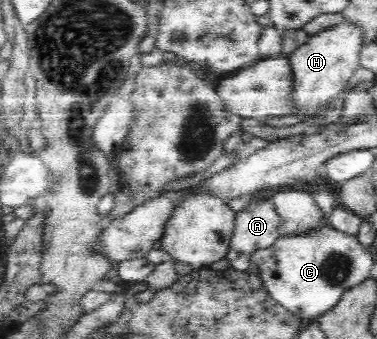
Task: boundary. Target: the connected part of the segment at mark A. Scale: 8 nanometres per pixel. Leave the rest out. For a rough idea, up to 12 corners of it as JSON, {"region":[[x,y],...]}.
{"region":[[273,198],[250,199],[235,213],[232,256],[274,244],[280,217]]}

